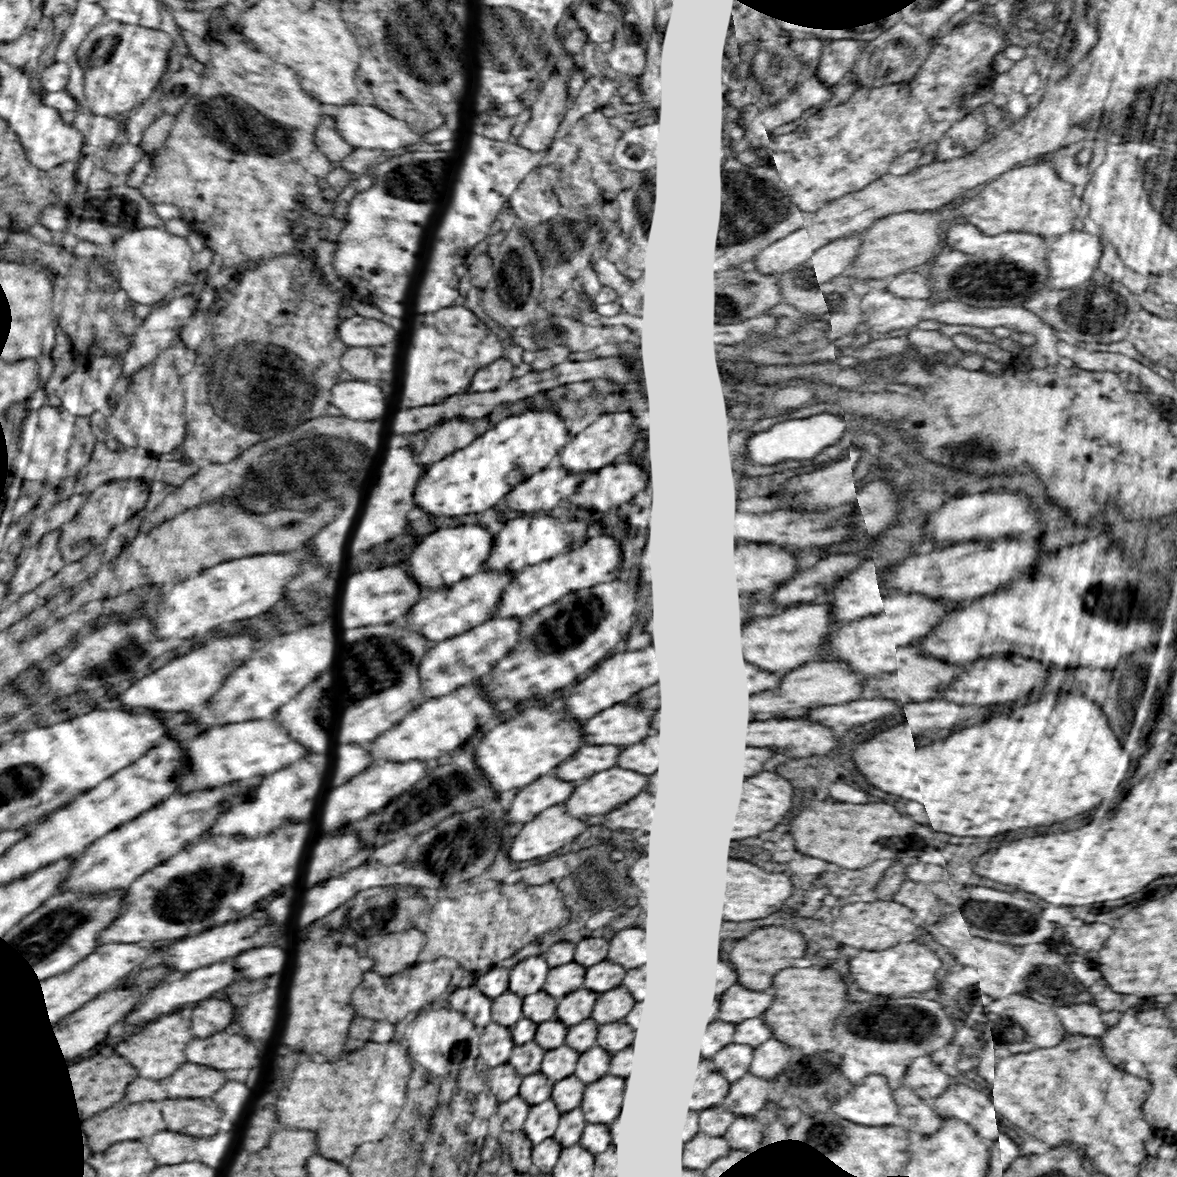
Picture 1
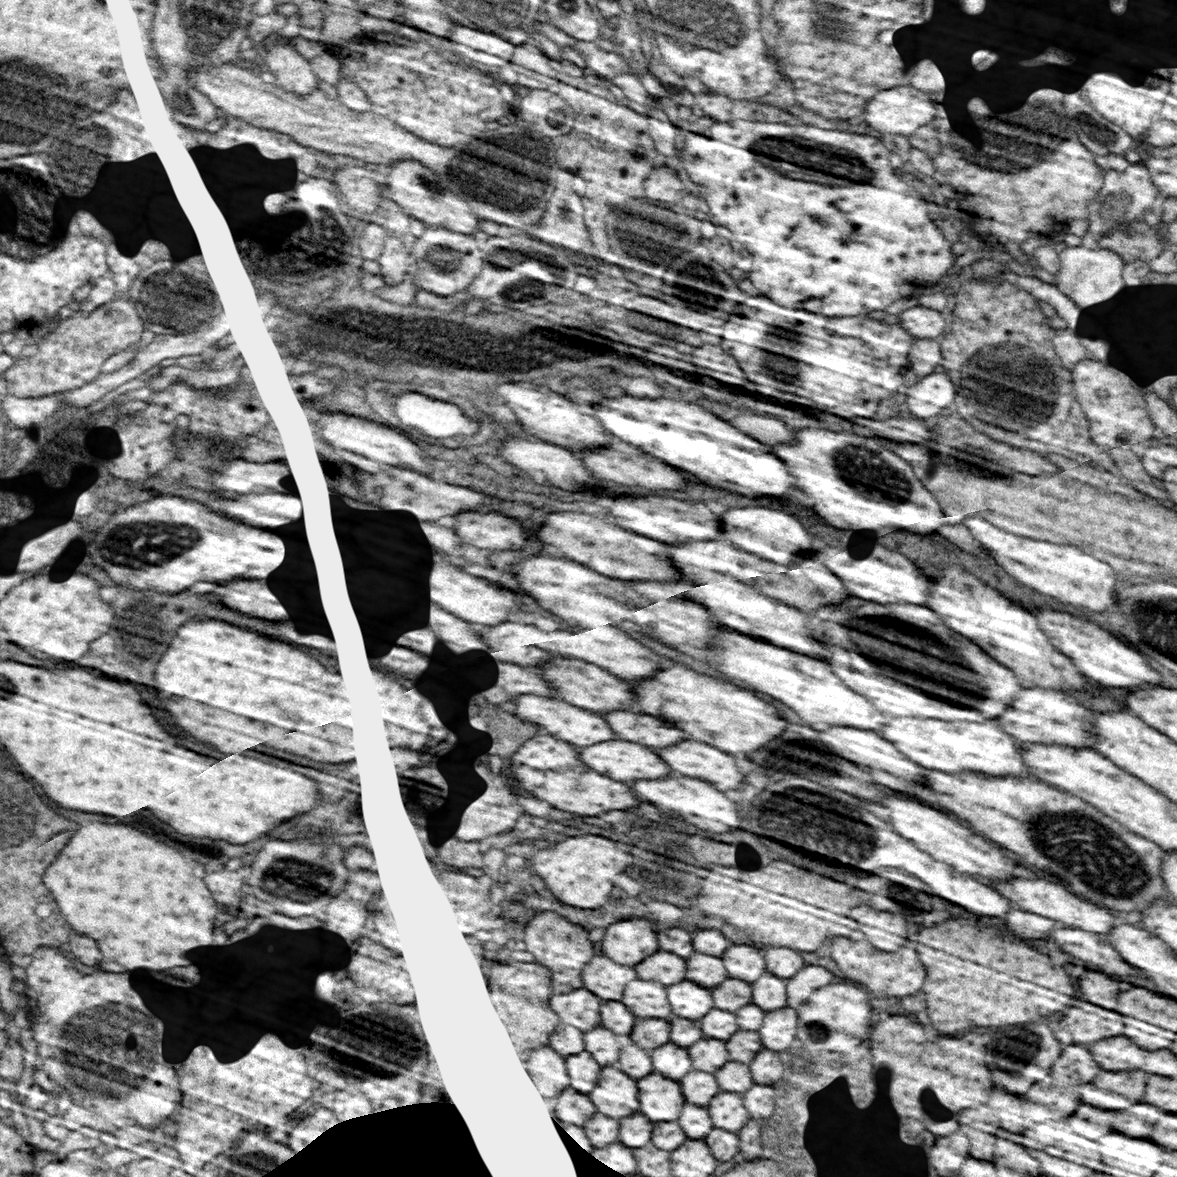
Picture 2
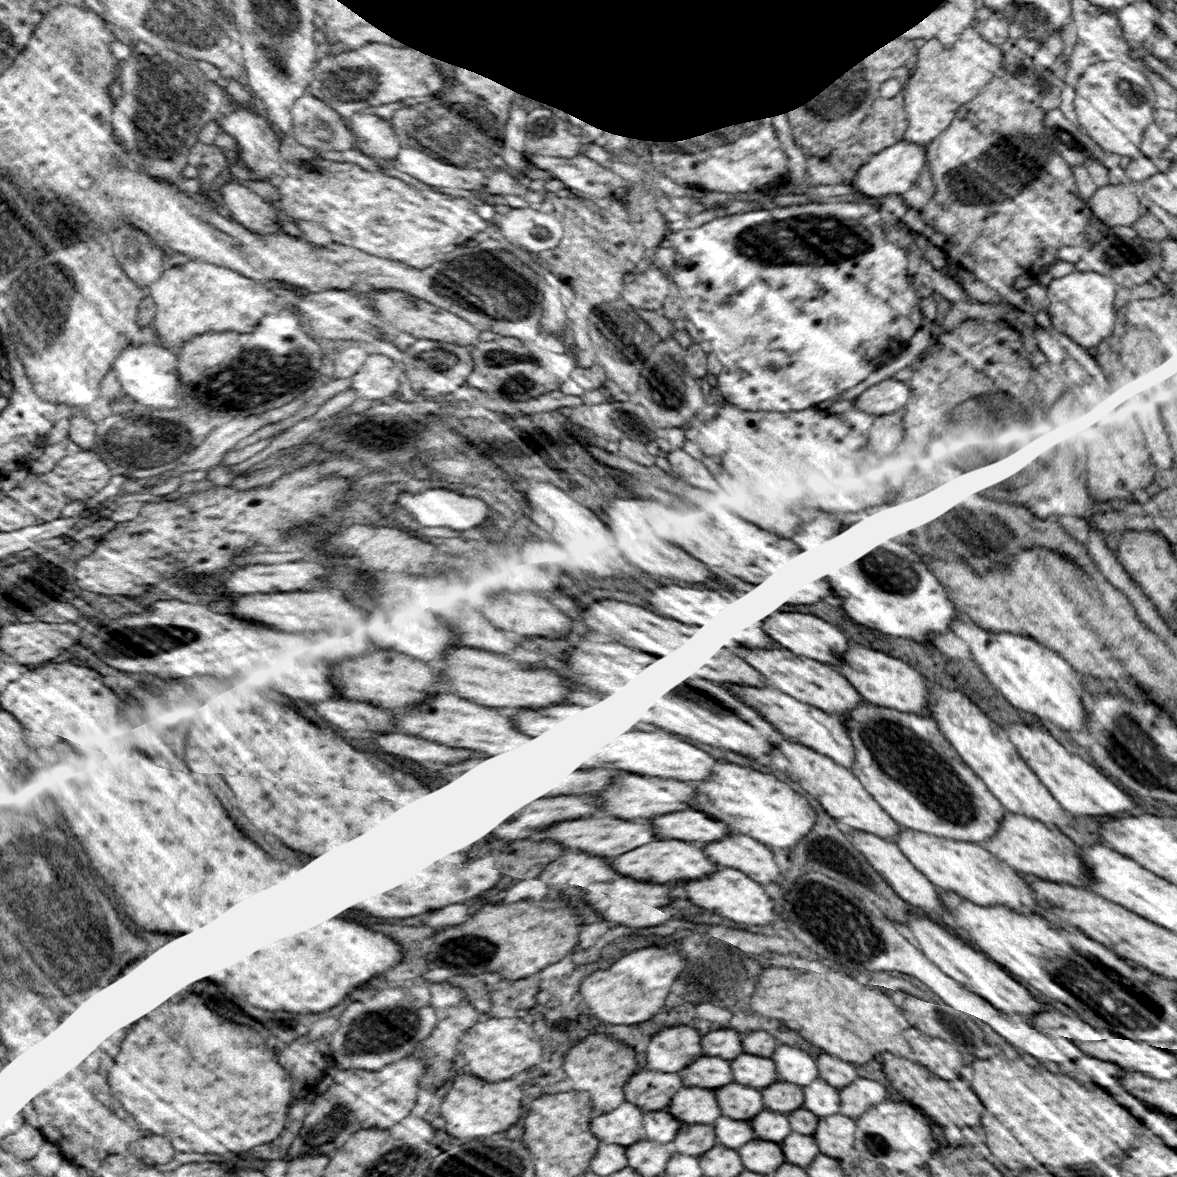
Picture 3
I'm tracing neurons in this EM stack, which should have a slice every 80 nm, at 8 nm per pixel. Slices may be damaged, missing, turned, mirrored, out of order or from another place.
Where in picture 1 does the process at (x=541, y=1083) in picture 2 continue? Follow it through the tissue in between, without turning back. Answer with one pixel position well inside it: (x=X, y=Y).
(x=769, y=1058)

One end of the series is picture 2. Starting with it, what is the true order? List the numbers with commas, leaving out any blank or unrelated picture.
2, 3, 1

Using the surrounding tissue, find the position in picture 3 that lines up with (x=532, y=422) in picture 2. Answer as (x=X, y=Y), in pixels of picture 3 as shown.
(x=529, y=512)

